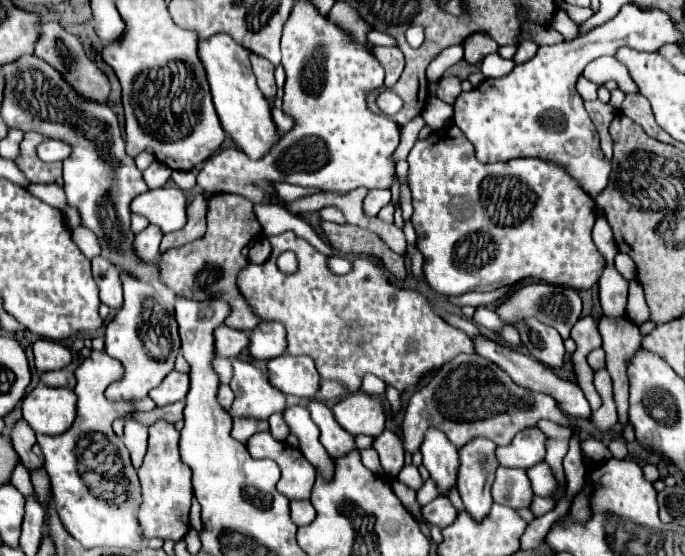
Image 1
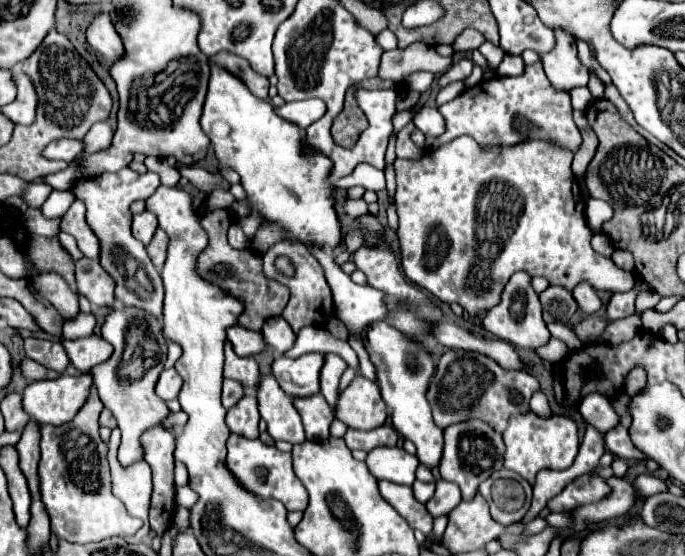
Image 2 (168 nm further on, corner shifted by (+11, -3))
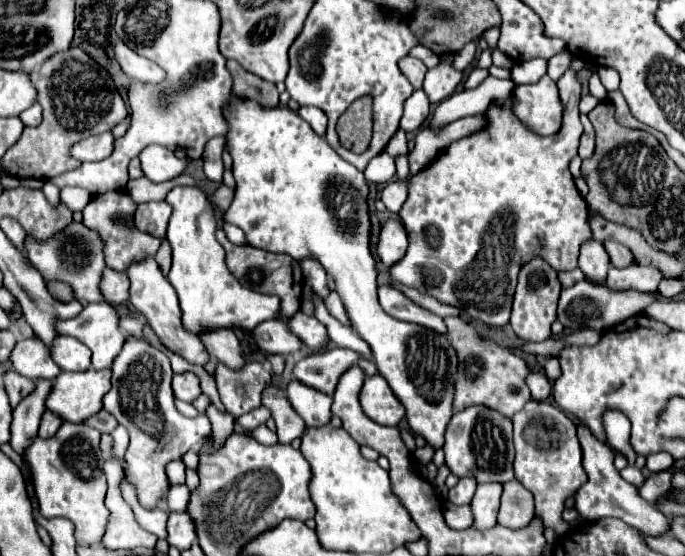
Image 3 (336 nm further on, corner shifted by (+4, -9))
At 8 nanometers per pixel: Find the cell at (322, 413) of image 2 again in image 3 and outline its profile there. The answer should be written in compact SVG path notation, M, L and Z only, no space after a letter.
M290 382L290 386L286 388L286 396L308 426L318 428L330 422L332 398L328 394L320 394L318 390L308 390L308 386L300 386L300 382Z

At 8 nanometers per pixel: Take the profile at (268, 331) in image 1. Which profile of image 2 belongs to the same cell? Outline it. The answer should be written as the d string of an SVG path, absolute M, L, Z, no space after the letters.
M273 316L263 326L263 336L267 346L273 346L279 354L285 354L295 344L295 332L289 328L289 322L283 316Z

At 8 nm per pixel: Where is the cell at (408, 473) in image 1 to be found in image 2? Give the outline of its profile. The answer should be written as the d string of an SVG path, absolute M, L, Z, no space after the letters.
M397 446L375 448L369 452L365 462L377 480L389 480L389 482L407 484L407 486L415 482L415 470L419 466L417 456L411 456Z

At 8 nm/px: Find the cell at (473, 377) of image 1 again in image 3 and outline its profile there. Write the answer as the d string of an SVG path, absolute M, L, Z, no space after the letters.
M458 316L444 318L448 326L448 340L458 352L458 374L456 374L456 396L454 410L464 410L468 406L486 406L512 418L530 400L530 388L526 386L526 376L532 372L530 366L512 350L500 348L494 342L482 340L476 328Z

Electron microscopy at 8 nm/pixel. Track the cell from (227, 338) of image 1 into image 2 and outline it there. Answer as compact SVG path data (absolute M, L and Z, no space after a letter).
M239 324L227 330L227 340L233 344L239 356L255 356L261 350L265 350L265 340L261 340L261 332L247 330Z

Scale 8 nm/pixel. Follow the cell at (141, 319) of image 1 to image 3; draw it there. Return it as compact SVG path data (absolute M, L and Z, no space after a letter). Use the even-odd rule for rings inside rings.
M128 336L122 352L112 364L112 388L104 396L104 408L122 424L130 434L130 446L124 454L128 482L136 490L136 498L144 508L156 508L168 492L166 464L180 458L184 452L202 448L204 438L210 436L210 422L204 414L186 418L176 410L172 396L172 368L166 354L150 346L142 338ZM146 408L158 408L160 414L144 414Z

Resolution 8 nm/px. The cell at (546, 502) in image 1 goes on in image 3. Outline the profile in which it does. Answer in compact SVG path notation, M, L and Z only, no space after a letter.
M578 426L578 440L582 446L584 470L586 470L590 480L584 486L580 486L580 490L574 494L574 510L584 520L590 520L590 522L596 522L602 518L620 518L628 526L638 528L640 532L650 534L650 536L660 536L660 534L668 532L668 518L652 502L646 502L638 494L636 486L622 480L622 476L614 468L614 464L612 464L614 462L614 450L606 442L596 440L586 426Z

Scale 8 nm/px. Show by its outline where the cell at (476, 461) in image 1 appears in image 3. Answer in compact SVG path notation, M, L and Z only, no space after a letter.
M470 406L464 412L456 412L446 430L446 466L458 478L472 476L478 484L484 482L508 482L514 478L514 444L512 422L502 414L496 414L484 406Z

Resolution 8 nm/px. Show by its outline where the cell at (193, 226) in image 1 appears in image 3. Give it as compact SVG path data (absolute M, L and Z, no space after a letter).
M164 240L164 242L160 244L160 248L158 248L158 252L156 252L154 258L156 258L162 274L168 276L168 272L170 272L170 262L172 262L172 254L170 254L170 244L168 244L168 240Z

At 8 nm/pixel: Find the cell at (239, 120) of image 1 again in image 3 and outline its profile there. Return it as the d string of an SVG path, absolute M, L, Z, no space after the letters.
M234 96L224 106L224 118L228 122L226 148L234 160L232 174L236 178L236 194L230 208L224 214L224 220L242 228L250 246L256 246L266 252L288 254L294 260L314 258L326 268L326 272L336 280L336 292L340 294L346 306L346 312L352 320L352 328L362 340L368 342L378 372L386 378L394 396L406 408L406 422L410 432L422 436L426 444L434 450L442 448L446 426L454 414L452 394L458 358L448 338L432 334L432 330L424 330L422 326L400 322L388 316L378 304L376 260L368 248L368 184L364 180L364 174L356 170L352 164L344 162L328 146L328 142L322 136L318 136L312 130L312 126L290 108L262 108L258 102Z

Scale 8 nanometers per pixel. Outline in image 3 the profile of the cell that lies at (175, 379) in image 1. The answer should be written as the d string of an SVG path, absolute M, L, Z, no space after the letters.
M192 372L174 374L172 390L174 390L176 400L182 400L182 402L194 402L194 400L202 394L202 390L200 390L200 380L198 380L198 376L192 374Z

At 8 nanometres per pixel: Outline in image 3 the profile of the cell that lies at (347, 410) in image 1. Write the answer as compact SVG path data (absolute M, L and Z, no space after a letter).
M380 374L364 380L360 390L360 406L370 420L382 426L398 426L404 418L404 408Z

